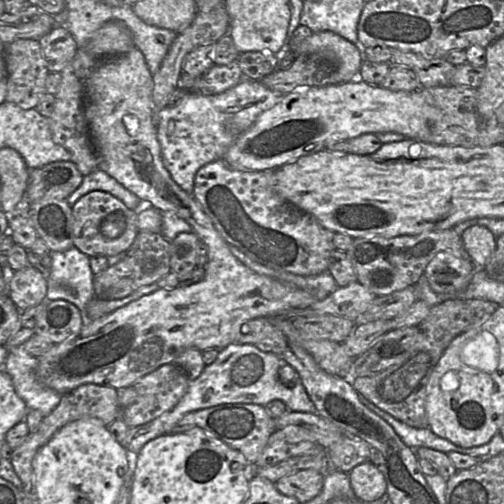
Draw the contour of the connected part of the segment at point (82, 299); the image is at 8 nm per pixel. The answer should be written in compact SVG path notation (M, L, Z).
M76 247L63 252L50 252L52 265L47 278L46 300L64 299L73 303L82 313L83 325L86 317L86 305L95 298L93 278L89 264L89 256L82 253Z

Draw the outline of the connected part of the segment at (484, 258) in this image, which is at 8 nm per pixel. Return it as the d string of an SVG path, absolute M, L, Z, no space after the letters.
M474 225L461 235L465 250L476 269L483 269L496 249L496 237L485 226Z

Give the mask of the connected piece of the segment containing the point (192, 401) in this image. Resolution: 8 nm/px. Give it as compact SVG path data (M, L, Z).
M231 343L219 350L215 361L206 365L198 378L190 381L187 392L171 410L148 423L129 428L121 444L127 451L138 454L150 440L171 433L176 423L187 413L221 404L247 403L265 406L272 400L281 400L290 411L317 413L298 373L289 381L288 386L280 382L278 370L283 363L285 361L280 356L263 352L254 344Z

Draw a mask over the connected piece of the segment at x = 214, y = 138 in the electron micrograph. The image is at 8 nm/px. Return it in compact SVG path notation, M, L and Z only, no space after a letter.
M244 78L237 85L220 94L203 95L186 91L177 105L164 108L157 120L157 139L164 167L173 181L192 195L197 171L212 161L224 158L228 149L254 124L259 115L274 107L283 96L267 88L261 81Z

